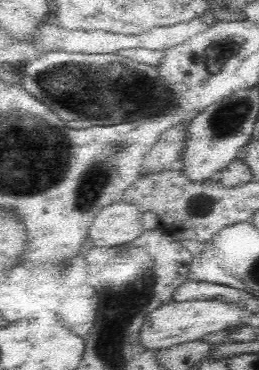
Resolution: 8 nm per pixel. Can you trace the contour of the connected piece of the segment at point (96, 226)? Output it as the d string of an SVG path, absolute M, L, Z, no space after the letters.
M126 201L105 206L92 221L88 237L95 247L125 245L139 238L151 221Z

